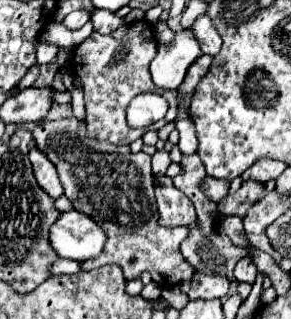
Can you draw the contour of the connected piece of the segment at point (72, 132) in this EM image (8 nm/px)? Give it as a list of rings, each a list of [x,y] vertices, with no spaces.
[[[77,118],[45,122],[33,130],[33,138],[39,150],[57,166],[65,196],[73,202],[75,210],[97,220],[109,236],[103,252],[97,258],[83,262],[83,270],[117,264],[123,268],[127,280],[139,278],[143,270],[149,270],[159,286],[179,286],[181,282],[191,280],[195,270],[179,250],[189,228],[163,228],[157,224],[159,214],[153,194],[155,176],[151,172],[149,154],[133,154],[129,146],[93,140],[85,132],[85,122]]]

